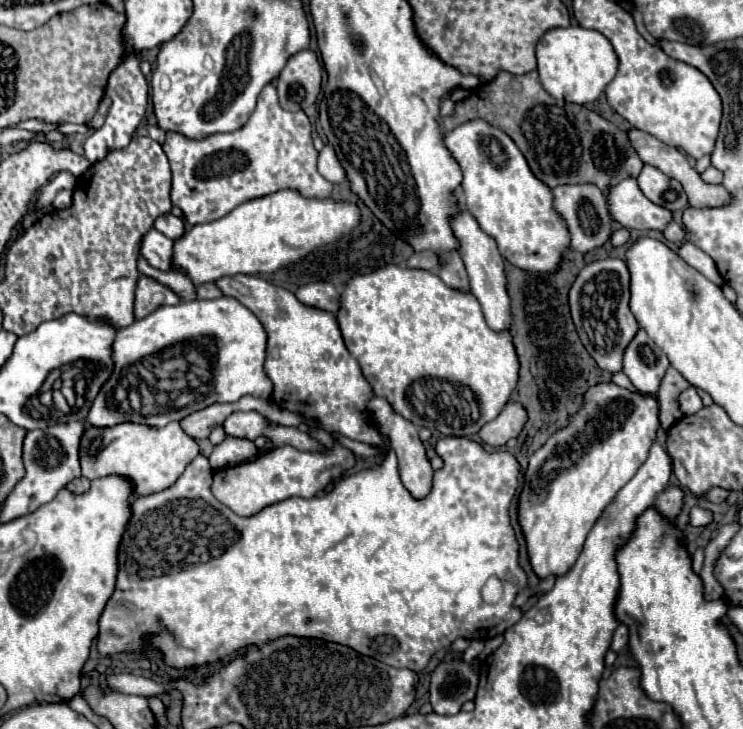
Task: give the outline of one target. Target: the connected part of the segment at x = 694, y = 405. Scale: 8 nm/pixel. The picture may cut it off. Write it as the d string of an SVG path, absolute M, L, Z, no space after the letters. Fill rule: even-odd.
M692 386L692 388L688 388L682 396L680 396L680 408L682 408L682 412L684 414L696 414L700 408L702 408L702 398L698 396L698 392L696 392L696 388Z

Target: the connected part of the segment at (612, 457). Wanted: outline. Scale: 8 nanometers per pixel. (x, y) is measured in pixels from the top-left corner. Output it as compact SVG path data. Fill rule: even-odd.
M598 382L584 394L580 408L570 416L568 424L556 430L546 444L530 456L524 476L524 490L518 504L518 520L528 542L530 564L540 578L550 574L560 576L572 568L576 556L580 556L584 540L604 508L614 500L616 492L636 474L636 470L648 458L648 450L656 438L658 398L652 394L630 392L614 382Z

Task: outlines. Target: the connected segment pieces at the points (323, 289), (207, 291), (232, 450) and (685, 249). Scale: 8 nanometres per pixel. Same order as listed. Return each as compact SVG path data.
M306 284L296 290L296 298L306 304L314 306L326 312L338 312L340 310L340 292L332 284Z
M206 282L206 284L198 284L196 286L196 298L204 300L204 298L220 298L222 292L216 288L214 282Z
M228 436L210 454L210 464L212 464L214 470L222 470L222 468L230 468L230 466L238 466L238 464L244 464L244 462L250 462L256 456L258 456L258 450L256 450L254 442L244 440L244 438Z
M684 242L684 244L678 248L678 254L680 254L692 268L696 268L696 270L698 270L700 274L704 274L708 280L712 280L716 286L724 286L724 280L722 280L722 276L718 274L714 260L712 260L706 252L702 252L700 248L696 248L696 246L690 244L690 242Z

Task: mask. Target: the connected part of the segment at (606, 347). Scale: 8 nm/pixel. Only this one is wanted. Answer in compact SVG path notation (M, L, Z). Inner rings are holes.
M606 258L586 264L570 286L568 302L578 336L596 364L600 364L600 368L608 372L622 370L624 348L628 346L628 340L632 340L632 336L636 336L638 332L638 322L628 308L628 300L630 276L626 264L620 258Z

